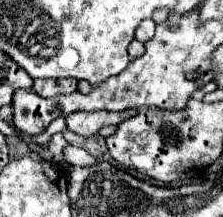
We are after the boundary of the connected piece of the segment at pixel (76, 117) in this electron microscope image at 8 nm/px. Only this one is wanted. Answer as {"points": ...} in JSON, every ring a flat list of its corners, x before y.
{"points":[[128,109,128,111,118,111,118,113,112,113,112,111,80,111,80,113,72,113,66,117,68,121,68,129,78,133,78,135,84,135,84,137,90,137,90,135,96,135,100,127,104,125,118,125,130,117,134,117,138,113,138,109]]}

